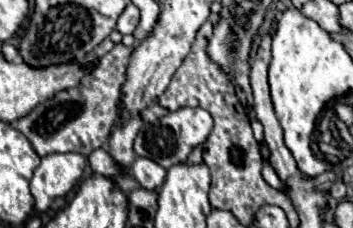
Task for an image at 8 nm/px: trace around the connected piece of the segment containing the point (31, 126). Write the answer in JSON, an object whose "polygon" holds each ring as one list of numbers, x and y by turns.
{"polygon":[[116,44,108,54,100,58,98,68,82,78,76,88,58,92,52,100,36,106,28,116,16,122,16,128,30,140,30,146,38,156,48,156,54,152,80,152,88,156,92,150,106,144,110,128,118,118,118,102,122,98,122,84,132,48]]}

